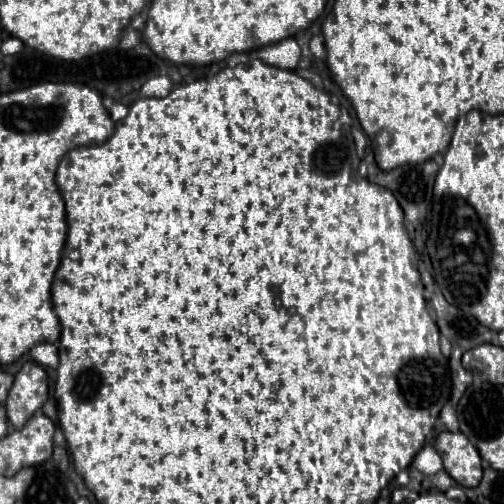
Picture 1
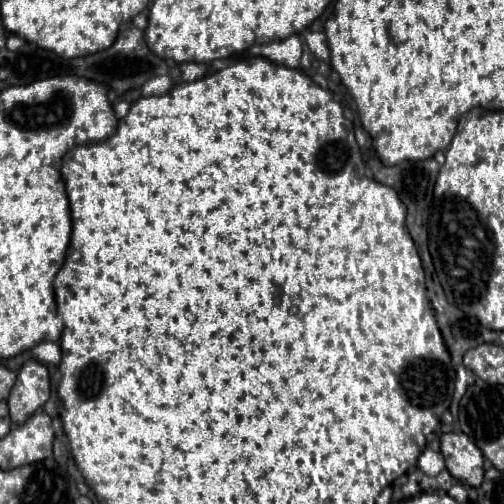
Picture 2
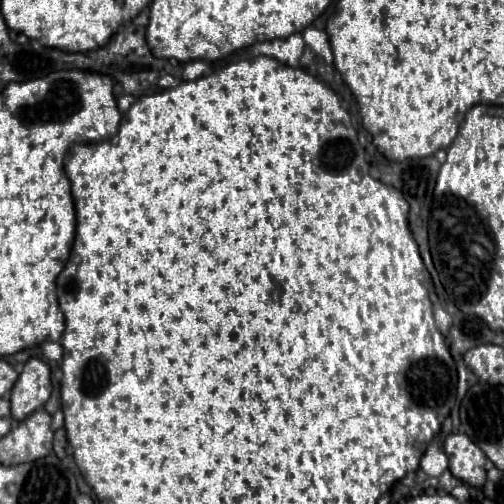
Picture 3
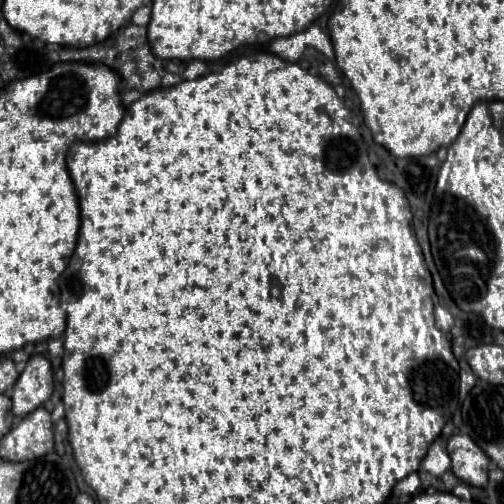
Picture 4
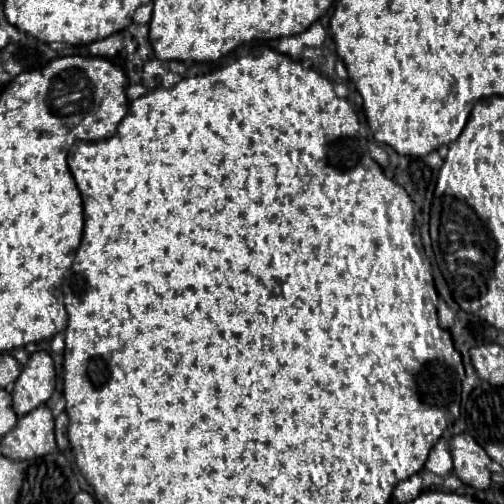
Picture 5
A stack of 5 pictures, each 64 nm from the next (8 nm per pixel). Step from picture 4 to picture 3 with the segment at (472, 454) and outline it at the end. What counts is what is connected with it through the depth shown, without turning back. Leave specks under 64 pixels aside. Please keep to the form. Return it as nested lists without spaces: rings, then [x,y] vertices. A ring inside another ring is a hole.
[[[450,434],[444,442],[444,452],[450,460],[450,472],[458,480],[476,488],[484,486],[486,456],[466,434]]]

